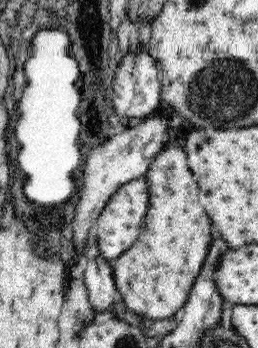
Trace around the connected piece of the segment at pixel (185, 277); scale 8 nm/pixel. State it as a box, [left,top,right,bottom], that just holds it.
[114,148,212,320]

